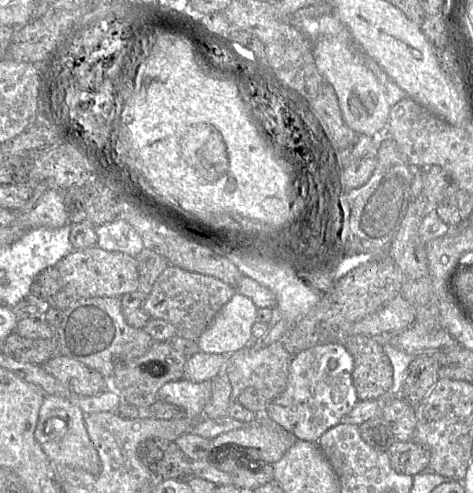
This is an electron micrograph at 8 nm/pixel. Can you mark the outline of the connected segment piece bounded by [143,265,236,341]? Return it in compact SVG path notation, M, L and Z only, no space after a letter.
M169 265L155 281L143 309L151 318L163 319L174 325L177 336L197 341L235 292L235 288L220 279Z

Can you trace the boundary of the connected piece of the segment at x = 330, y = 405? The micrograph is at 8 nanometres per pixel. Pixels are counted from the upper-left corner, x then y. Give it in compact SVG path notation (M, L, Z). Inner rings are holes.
M320 343L298 352L290 363L285 391L270 401L265 416L298 440L317 443L330 428L339 424L358 402L352 381L354 359L342 343Z

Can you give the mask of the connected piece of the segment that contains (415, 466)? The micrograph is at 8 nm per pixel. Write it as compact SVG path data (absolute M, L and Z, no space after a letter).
M395 441L386 451L392 468L398 473L414 476L428 469L430 451L418 441Z

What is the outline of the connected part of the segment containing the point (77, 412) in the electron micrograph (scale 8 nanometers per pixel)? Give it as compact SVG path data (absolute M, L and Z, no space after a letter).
M53 394L45 396L39 411L35 438L49 457L52 465L72 466L92 474L101 472L101 461L88 435L85 414L67 397Z

